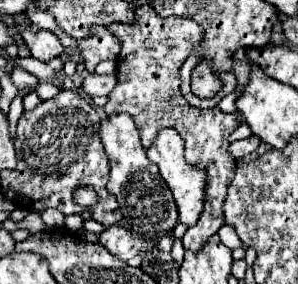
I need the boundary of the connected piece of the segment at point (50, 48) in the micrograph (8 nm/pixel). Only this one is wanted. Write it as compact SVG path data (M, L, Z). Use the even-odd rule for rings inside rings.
M30 26L21 30L25 43L30 49L31 55L39 60L51 60L55 56L61 56L61 52L65 50L63 44L59 44L59 40L55 38L55 34L51 32L38 29L36 26ZM29 34L29 38L27 38ZM39 34L39 40L37 40ZM27 40L28 43L27 43Z

